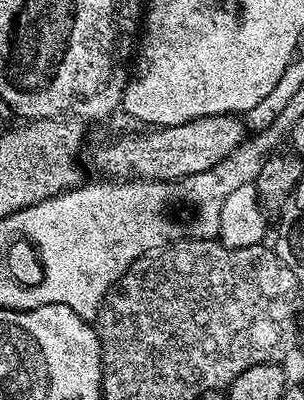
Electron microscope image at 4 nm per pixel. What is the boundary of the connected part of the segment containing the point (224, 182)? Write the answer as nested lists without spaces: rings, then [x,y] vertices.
[[[265,127],[263,131],[251,134],[233,155],[227,155],[210,171],[189,175],[177,184],[179,193],[194,206],[193,234],[197,238],[213,239],[217,236],[220,229],[220,205],[224,205],[224,197],[240,189],[240,185],[257,184],[260,173],[258,159],[263,159],[262,155],[258,155],[258,151],[269,151],[273,155],[278,146],[278,131],[270,131]]]

